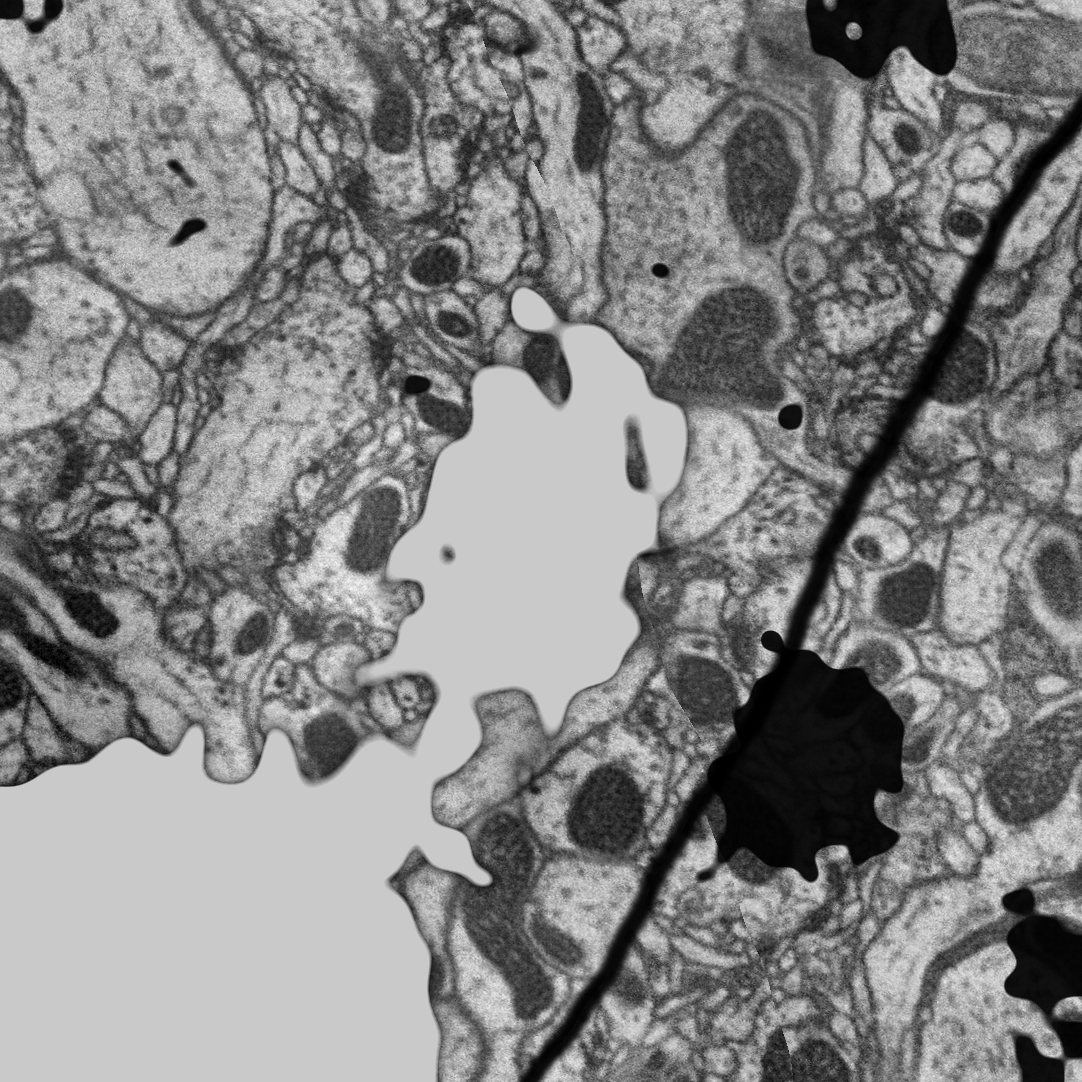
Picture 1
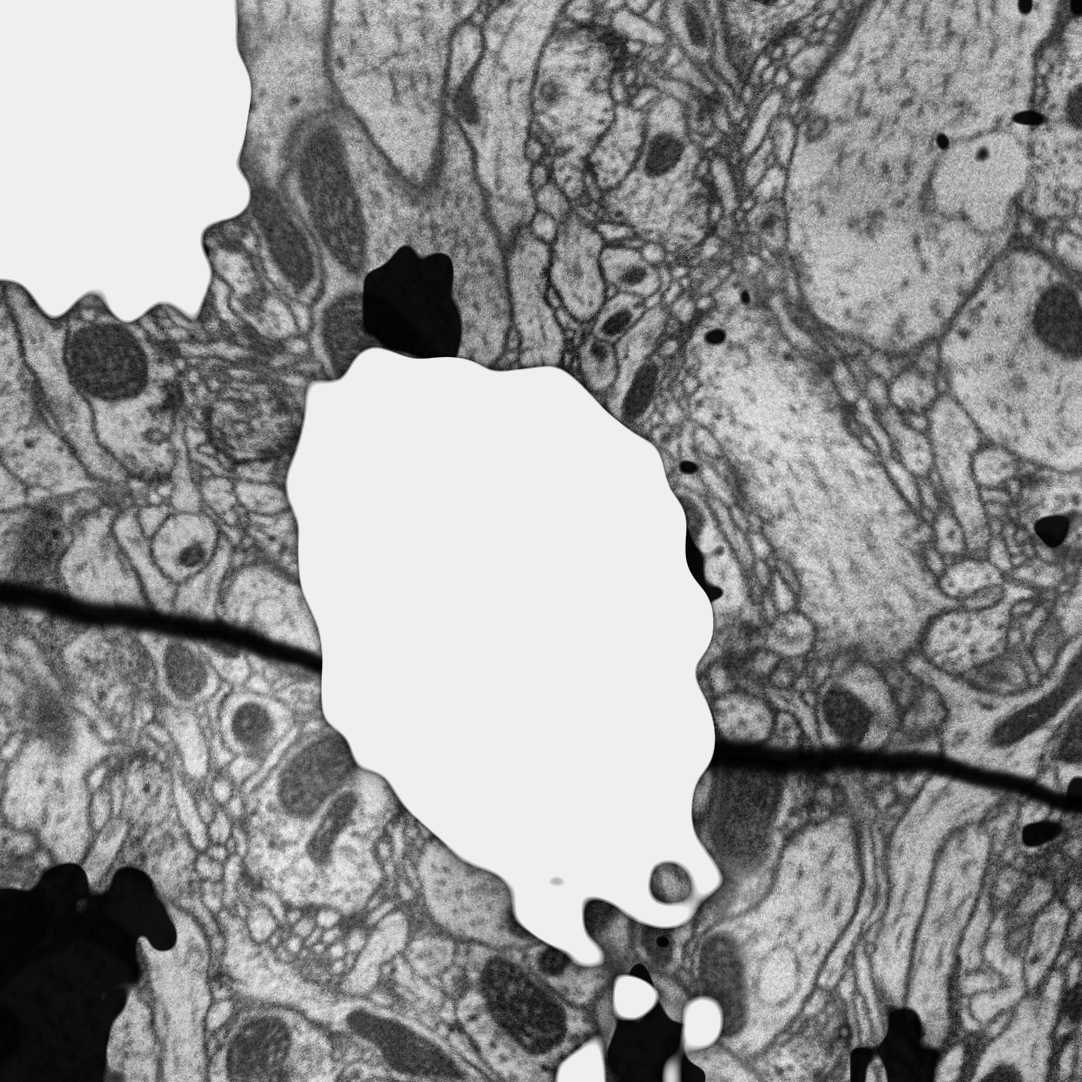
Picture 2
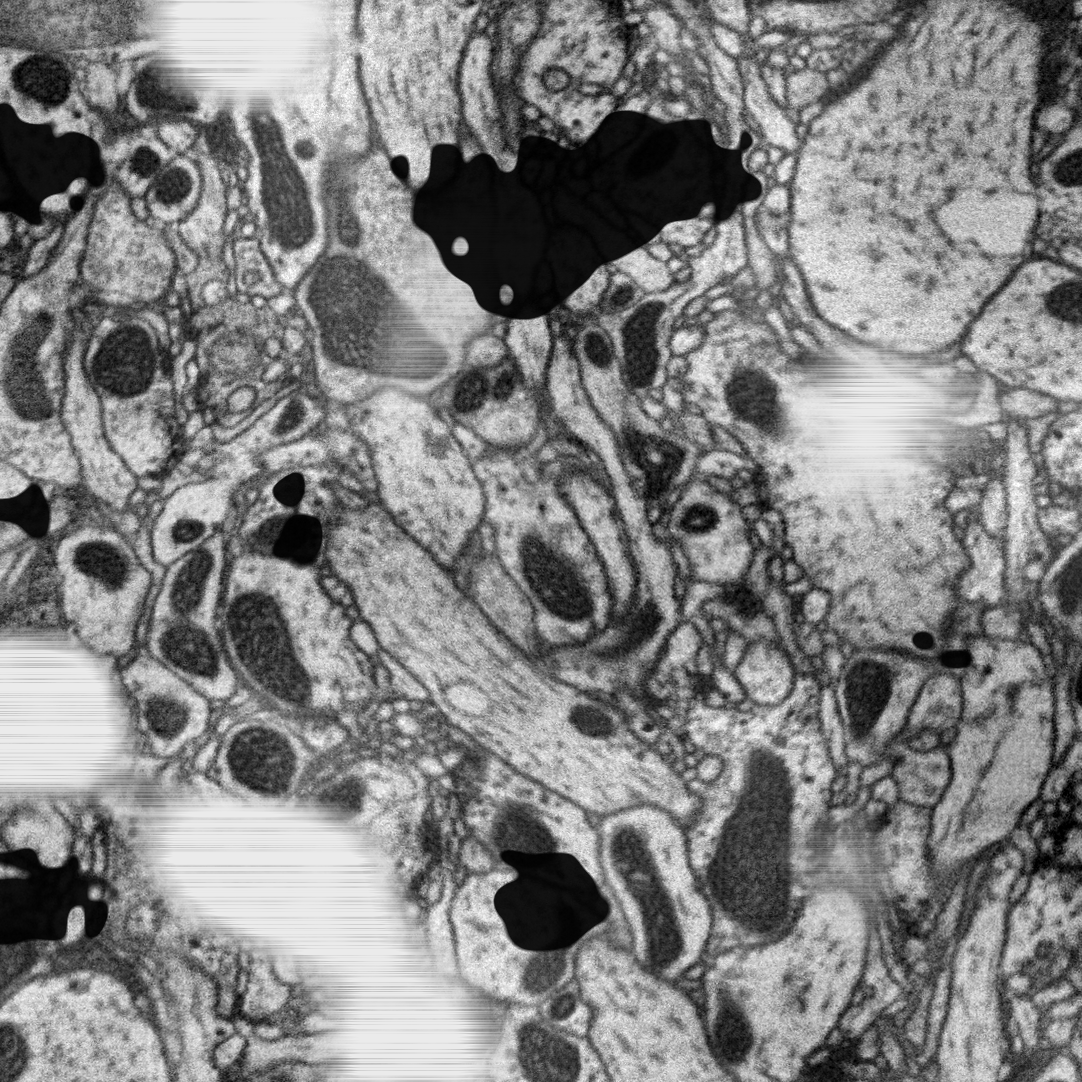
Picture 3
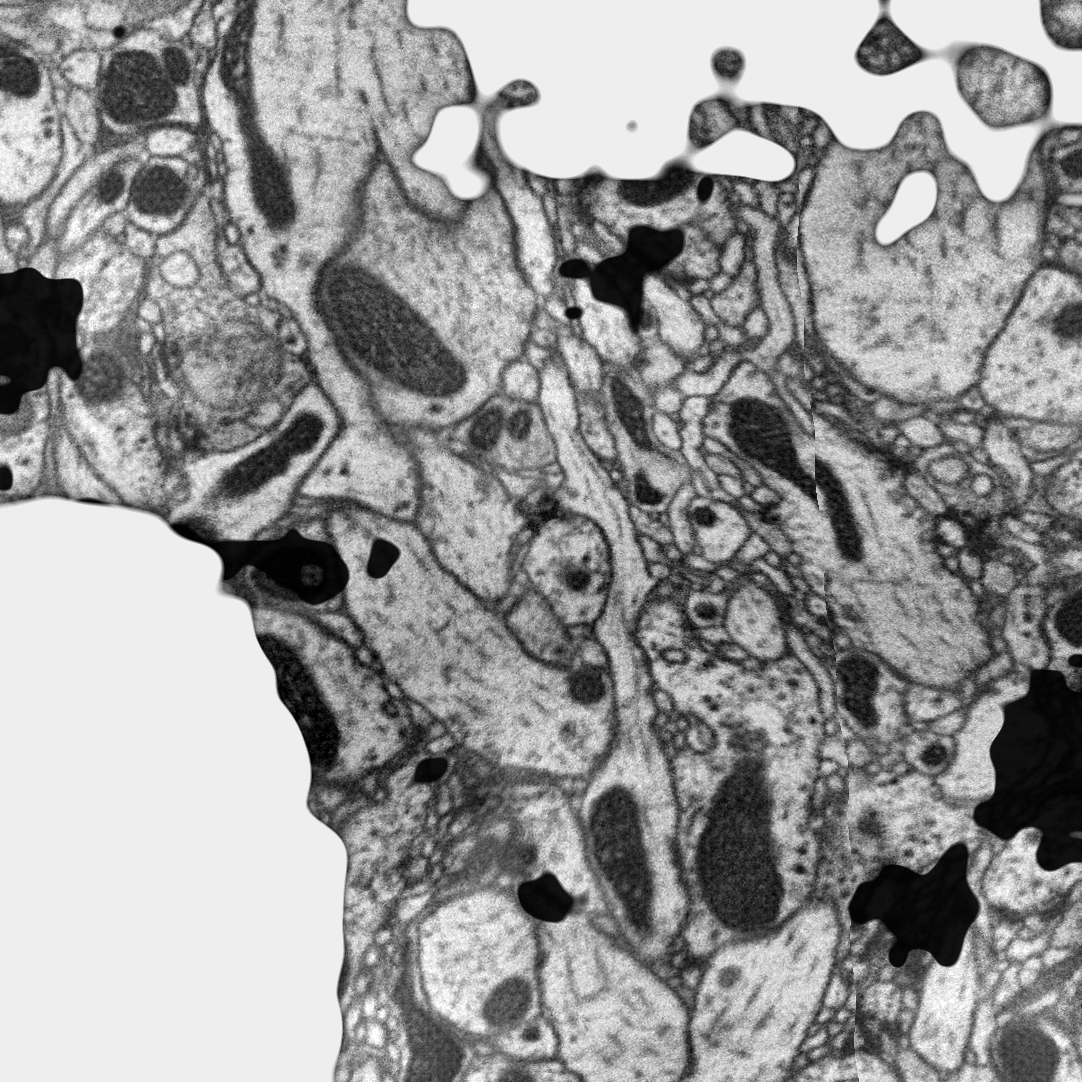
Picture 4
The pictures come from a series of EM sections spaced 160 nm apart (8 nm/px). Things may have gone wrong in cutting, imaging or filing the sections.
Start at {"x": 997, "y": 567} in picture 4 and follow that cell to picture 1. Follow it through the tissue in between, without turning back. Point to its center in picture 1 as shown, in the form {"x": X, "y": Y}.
{"x": 132, "y": 386}

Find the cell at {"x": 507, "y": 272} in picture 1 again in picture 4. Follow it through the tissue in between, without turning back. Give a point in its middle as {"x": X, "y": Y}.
{"x": 604, "y": 315}

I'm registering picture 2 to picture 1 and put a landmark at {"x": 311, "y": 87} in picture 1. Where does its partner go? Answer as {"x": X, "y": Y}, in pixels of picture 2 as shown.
{"x": 749, "y": 85}

